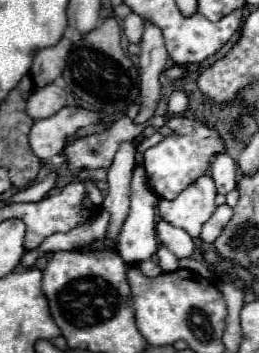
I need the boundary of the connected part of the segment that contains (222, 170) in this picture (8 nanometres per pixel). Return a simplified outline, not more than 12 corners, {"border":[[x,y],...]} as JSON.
{"border":[[220,153],[212,161],[210,177],[218,193],[238,185],[238,163]]}

